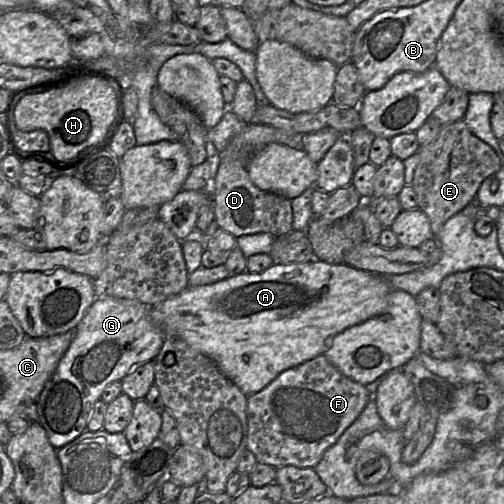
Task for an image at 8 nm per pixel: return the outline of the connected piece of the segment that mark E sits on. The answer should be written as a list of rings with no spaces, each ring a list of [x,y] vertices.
[[[463,119],[441,126],[434,141],[418,150],[420,161],[412,188],[419,208],[427,215],[432,233],[440,234],[445,222],[475,200],[481,183],[501,168],[495,151],[475,136]]]

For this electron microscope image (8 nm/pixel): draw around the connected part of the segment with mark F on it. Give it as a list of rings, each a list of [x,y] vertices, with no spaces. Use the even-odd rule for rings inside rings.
[[[319,355],[296,367],[283,371],[262,390],[247,396],[247,449],[254,454],[258,463],[270,465],[275,469],[283,466],[314,468],[322,459],[325,451],[331,447],[343,432],[358,418],[371,399],[373,399],[373,395],[366,386],[346,377],[338,368],[329,362],[325,355]]]

